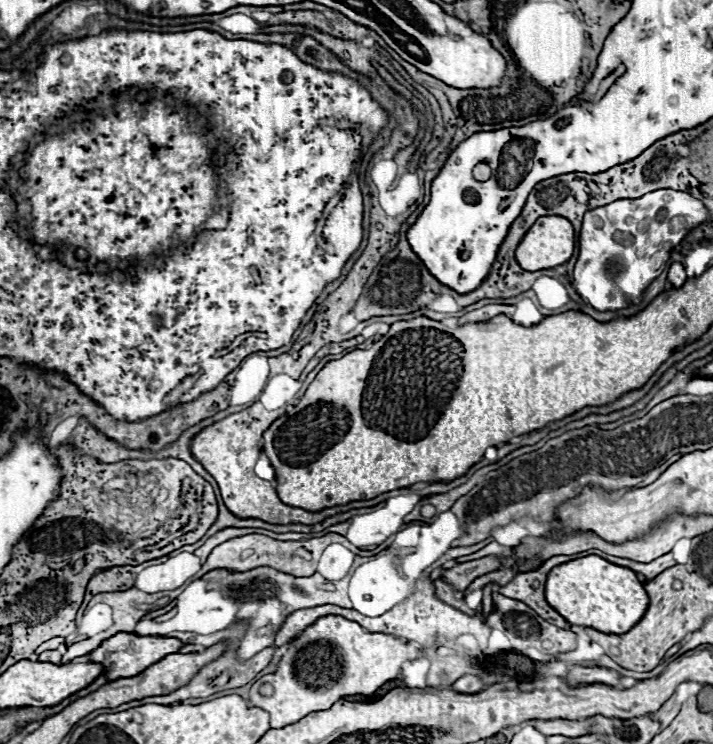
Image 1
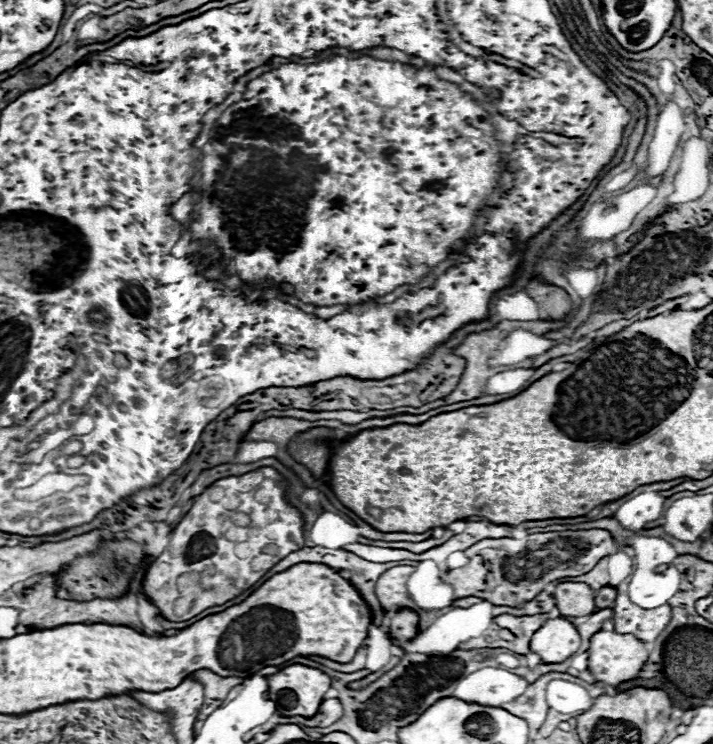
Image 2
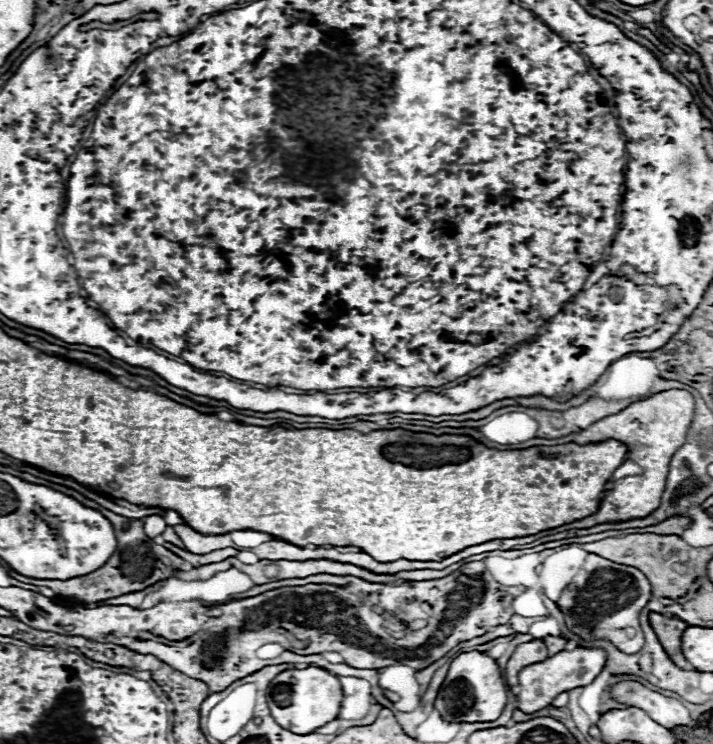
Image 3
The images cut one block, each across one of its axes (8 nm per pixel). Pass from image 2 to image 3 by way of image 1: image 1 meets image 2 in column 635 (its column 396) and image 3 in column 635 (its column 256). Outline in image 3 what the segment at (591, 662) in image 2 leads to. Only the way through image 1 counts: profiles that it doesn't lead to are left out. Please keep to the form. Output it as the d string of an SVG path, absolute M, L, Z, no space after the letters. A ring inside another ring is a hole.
M622 680L616 686L612 686L612 698L620 704L644 710L654 722L666 728L690 726L694 722L690 718L690 712L678 698L664 696L656 690L642 686L636 680Z

